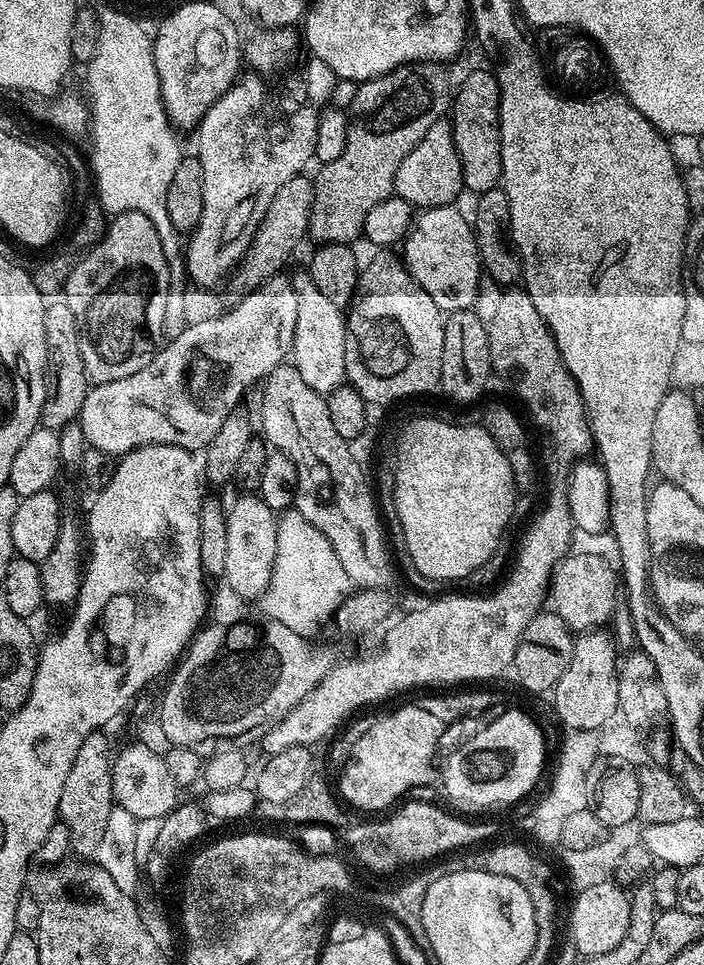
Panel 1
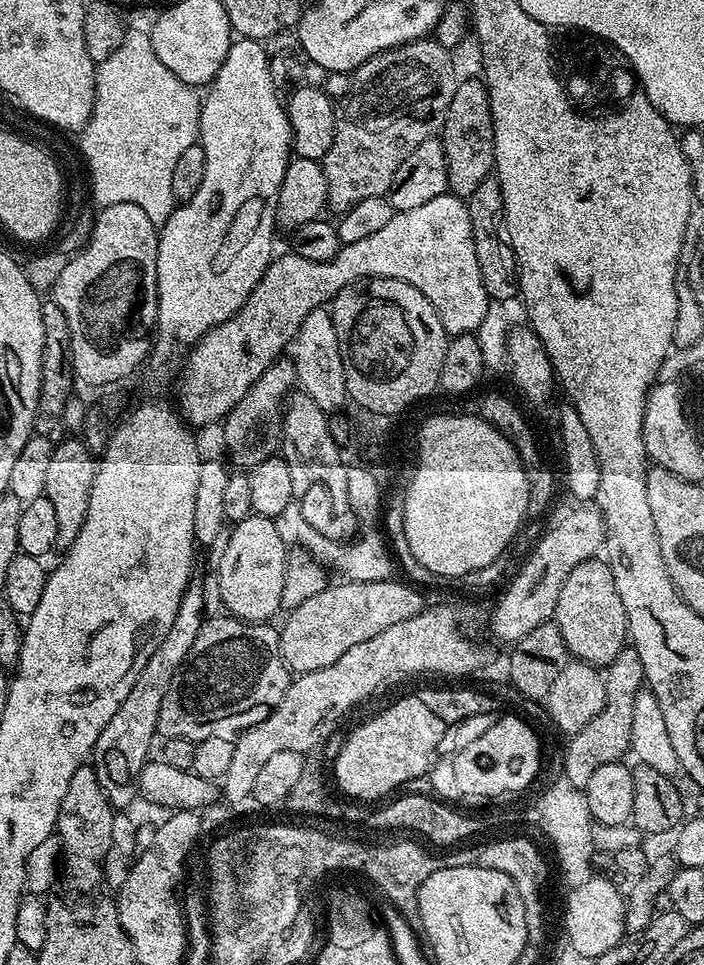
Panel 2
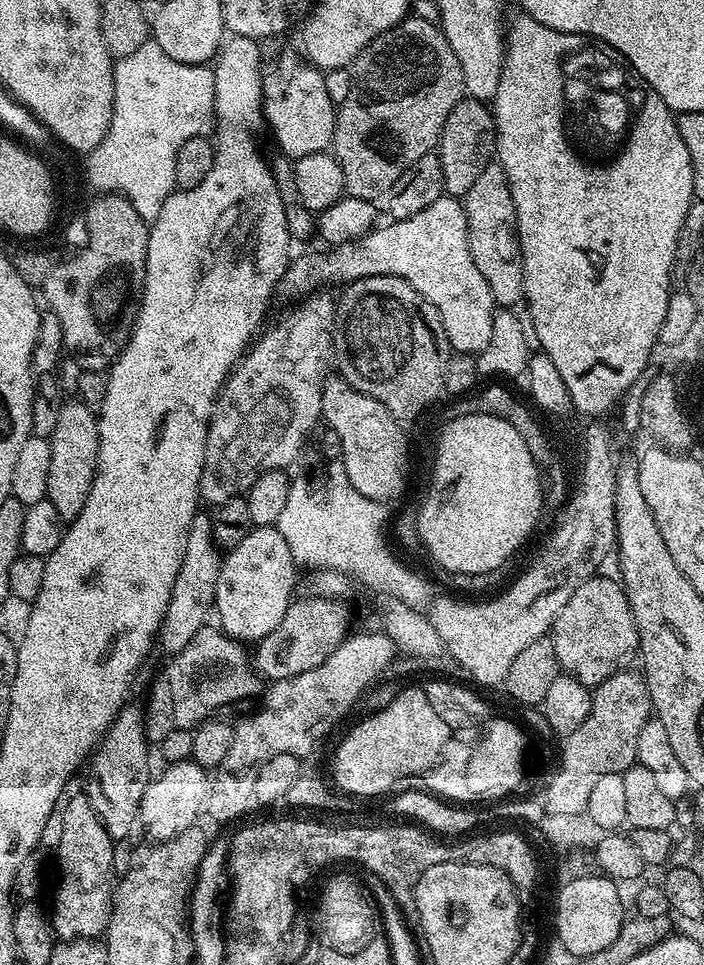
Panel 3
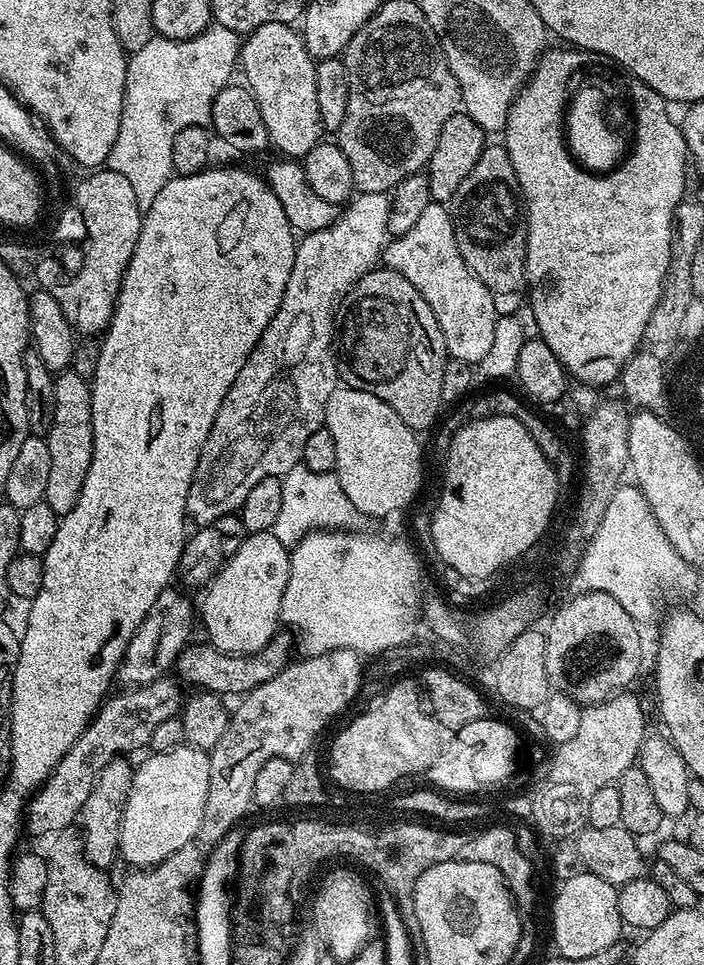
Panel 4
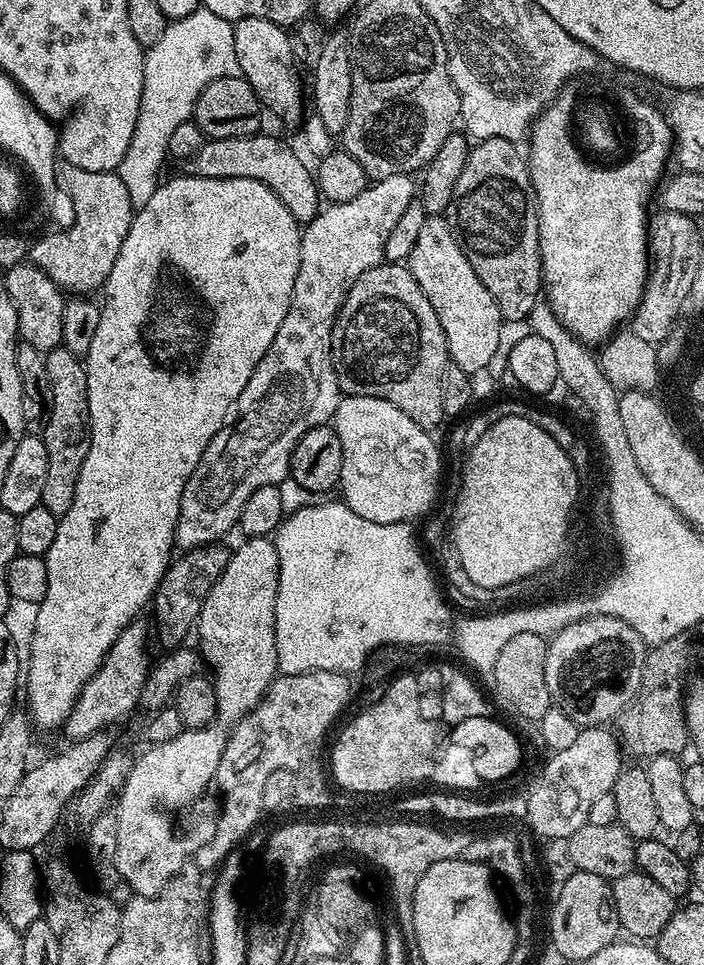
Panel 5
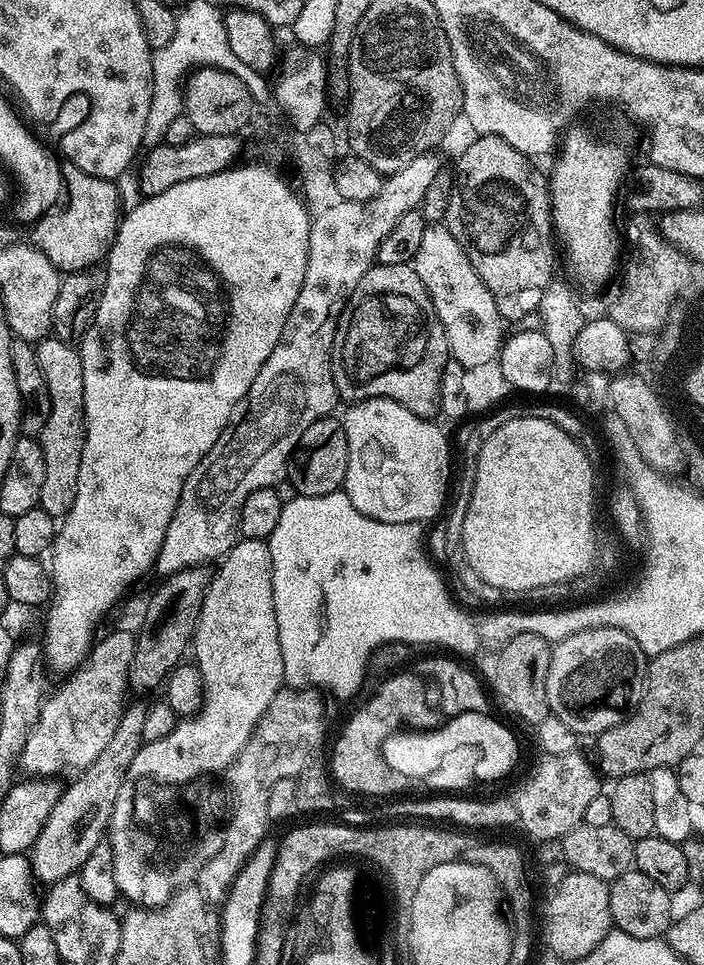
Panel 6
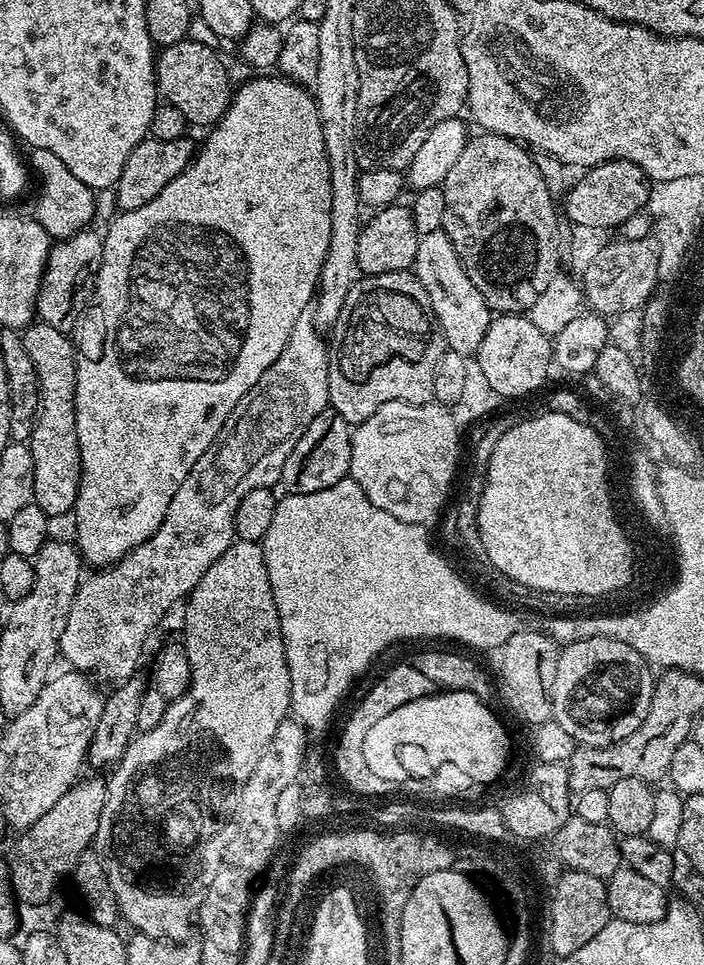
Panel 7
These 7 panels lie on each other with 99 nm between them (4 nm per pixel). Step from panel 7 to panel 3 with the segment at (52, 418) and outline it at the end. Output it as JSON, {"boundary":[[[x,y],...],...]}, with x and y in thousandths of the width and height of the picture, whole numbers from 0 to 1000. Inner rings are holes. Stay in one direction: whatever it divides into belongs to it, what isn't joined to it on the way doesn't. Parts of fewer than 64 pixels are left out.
{"boundary":[[[112,412],[87,418],[82,441],[71,453],[71,499],[65,517],[82,528],[85,538],[101,541],[116,533],[122,516],[131,507],[131,496],[136,493],[136,476],[142,465],[142,441],[138,430],[118,419]]]}

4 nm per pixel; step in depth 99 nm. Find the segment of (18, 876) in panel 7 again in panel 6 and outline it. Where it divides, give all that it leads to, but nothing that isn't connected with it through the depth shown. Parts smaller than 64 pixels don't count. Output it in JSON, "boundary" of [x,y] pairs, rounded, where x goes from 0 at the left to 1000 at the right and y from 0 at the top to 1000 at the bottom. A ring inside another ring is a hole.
{"boundary":[[[188,728],[178,733],[170,741],[168,756],[162,756],[162,765],[151,769],[151,777],[128,790],[128,794],[107,805],[98,817],[87,820],[82,831],[67,846],[54,868],[40,882],[47,909],[65,918],[72,918],[94,908],[112,905],[116,893],[128,889],[128,881],[149,869],[156,852],[156,844],[162,839],[162,831],[168,827],[168,819],[173,819],[173,810],[179,806],[179,798],[185,798],[185,790],[190,790],[190,781],[196,781],[202,765],[202,751],[207,744],[210,730]]]}

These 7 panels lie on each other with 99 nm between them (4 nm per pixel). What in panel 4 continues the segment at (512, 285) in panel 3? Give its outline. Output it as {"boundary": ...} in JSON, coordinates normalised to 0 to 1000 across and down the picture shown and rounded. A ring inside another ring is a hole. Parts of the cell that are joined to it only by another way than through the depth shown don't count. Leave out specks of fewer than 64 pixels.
{"boundary":[[[695,148],[689,152],[685,164],[673,168],[673,176],[662,180],[639,211],[651,259],[662,276],[696,301],[696,309],[702,309],[710,327],[737,324],[737,319],[746,318],[750,305],[750,233],[736,184],[714,148]]]}

